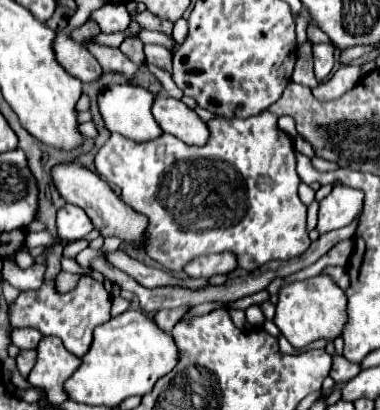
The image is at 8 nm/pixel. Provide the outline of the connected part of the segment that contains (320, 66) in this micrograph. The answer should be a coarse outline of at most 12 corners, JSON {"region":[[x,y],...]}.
{"region":[[314,45],[314,73],[324,81],[334,67],[334,45]]}

